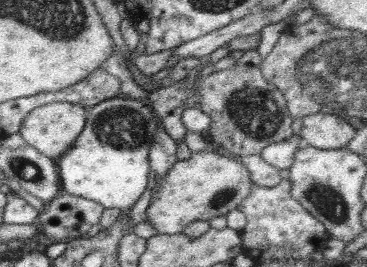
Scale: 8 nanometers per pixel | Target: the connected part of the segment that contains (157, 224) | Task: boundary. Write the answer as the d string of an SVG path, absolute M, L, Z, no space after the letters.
M216 146L216 150L213 151L199 151L194 152L191 154L191 157L187 156L186 158L179 158L175 164L173 164L173 168L169 170L163 176L163 182L159 184L160 188L158 189L158 194L156 194L155 197L152 197L150 206L147 209L147 221L153 225L153 227L159 232L159 234L165 234L165 235L173 235L173 234L180 234L185 231L185 228L192 224L195 221L209 221L213 217L217 216L223 216L227 215L229 211L233 211L234 209L237 209L242 203L243 200L247 199L247 196L249 196L249 193L251 193L251 190L253 189L253 181L251 181L251 172L247 169L247 166L243 165L241 163L241 160L236 160L235 158L229 158L224 155L219 155L216 151L219 149L219 146Z

